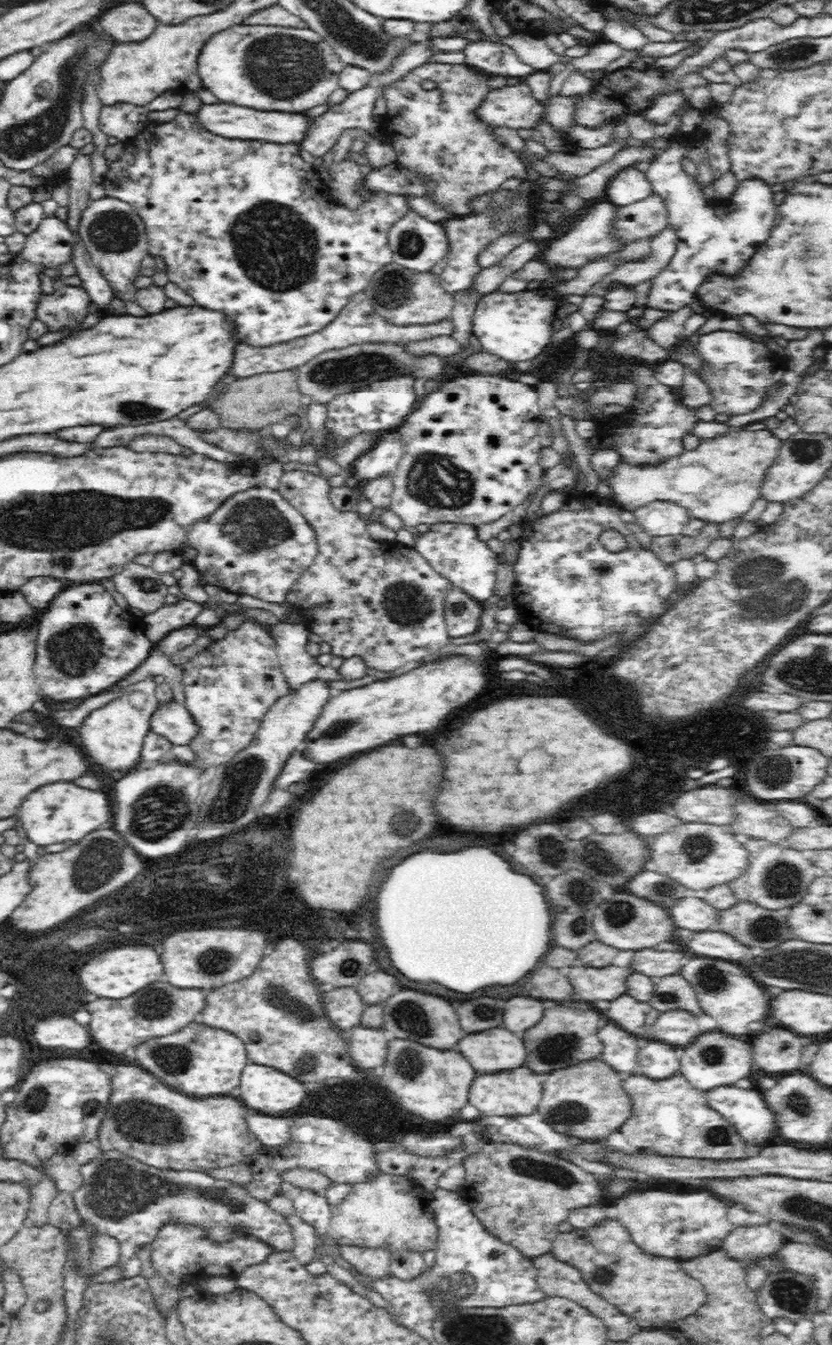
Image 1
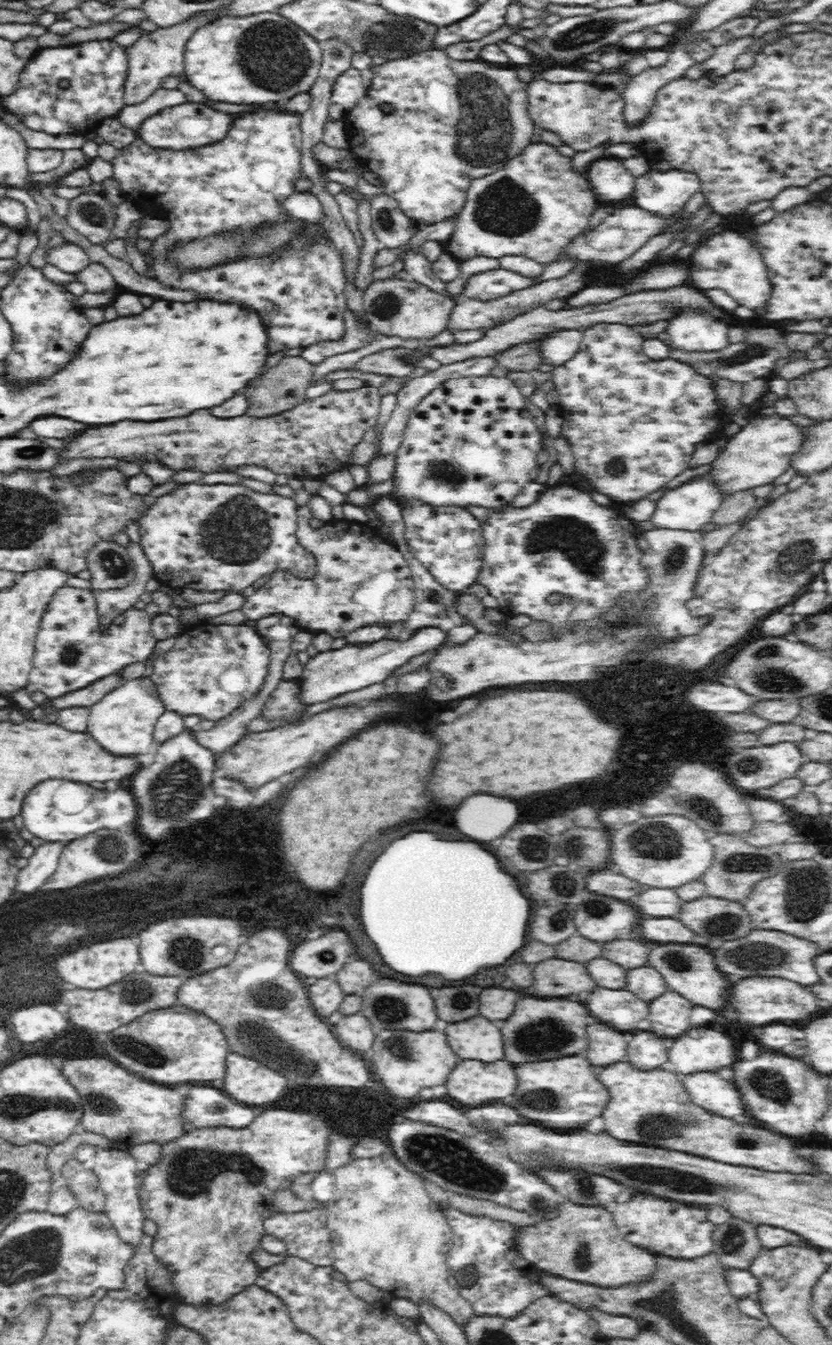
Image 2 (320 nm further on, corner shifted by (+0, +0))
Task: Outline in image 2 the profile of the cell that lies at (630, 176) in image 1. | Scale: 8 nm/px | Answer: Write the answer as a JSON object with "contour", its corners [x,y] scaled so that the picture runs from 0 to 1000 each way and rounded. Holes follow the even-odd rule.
{"contour":[[[746,117],[716,119],[703,131],[710,141],[726,150],[745,152],[761,147],[766,132],[748,123]]]}

